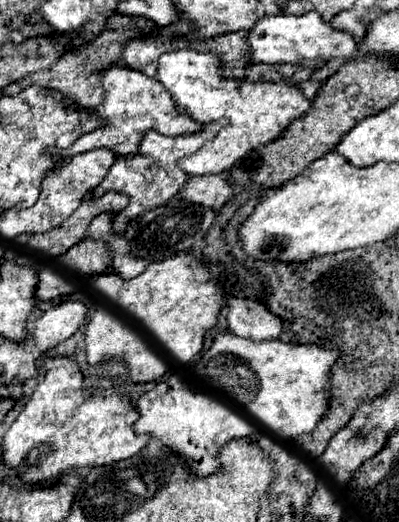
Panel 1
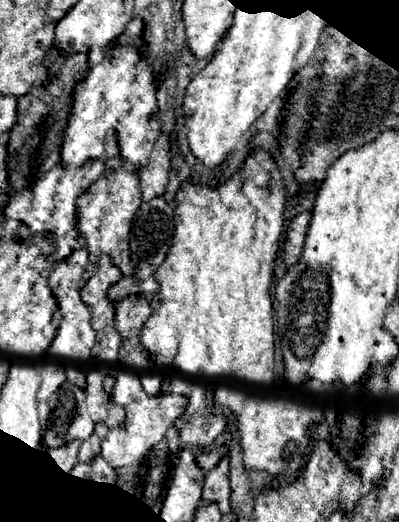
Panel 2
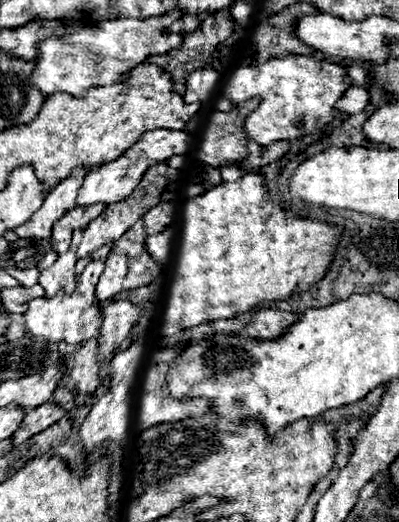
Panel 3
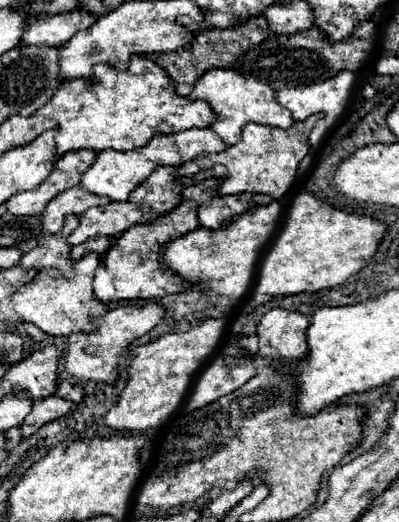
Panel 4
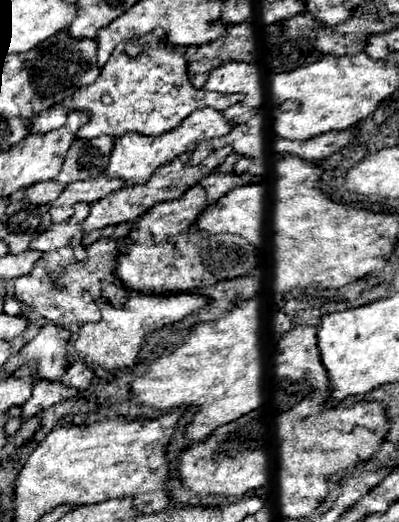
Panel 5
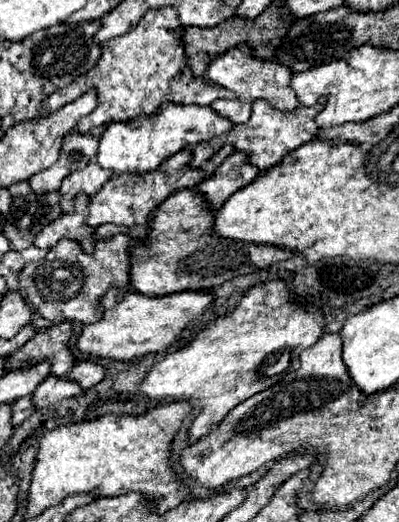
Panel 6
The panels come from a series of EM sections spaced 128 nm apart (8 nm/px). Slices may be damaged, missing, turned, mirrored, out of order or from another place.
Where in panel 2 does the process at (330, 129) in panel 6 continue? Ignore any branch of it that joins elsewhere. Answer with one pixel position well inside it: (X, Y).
(155, 176)

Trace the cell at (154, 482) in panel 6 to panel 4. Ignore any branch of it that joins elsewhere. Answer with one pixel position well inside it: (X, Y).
(104, 476)

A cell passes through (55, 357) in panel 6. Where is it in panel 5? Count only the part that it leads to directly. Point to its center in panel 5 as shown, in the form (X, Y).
(48, 353)

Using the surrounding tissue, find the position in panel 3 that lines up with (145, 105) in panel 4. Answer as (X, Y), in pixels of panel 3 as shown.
(158, 105)

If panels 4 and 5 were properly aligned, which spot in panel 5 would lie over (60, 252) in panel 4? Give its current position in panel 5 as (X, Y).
(60, 245)

